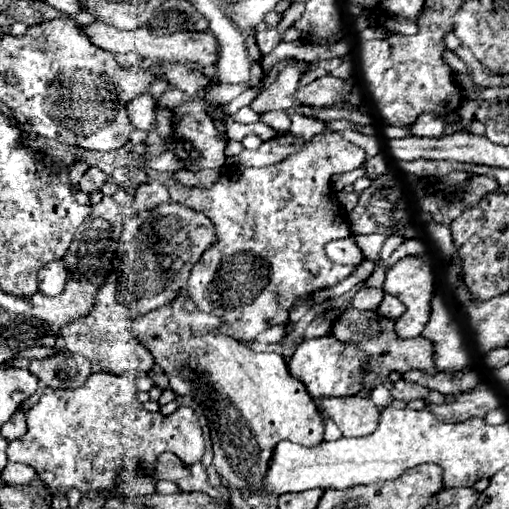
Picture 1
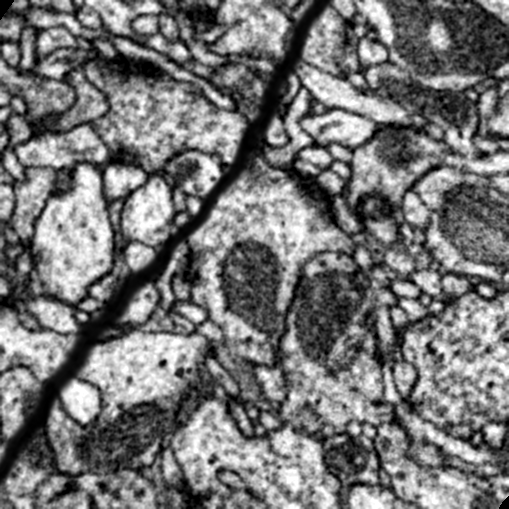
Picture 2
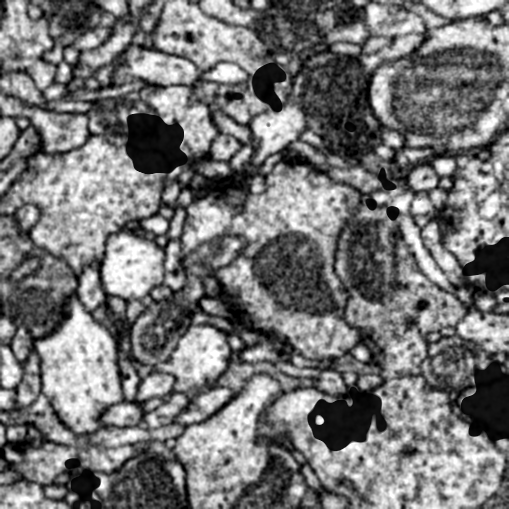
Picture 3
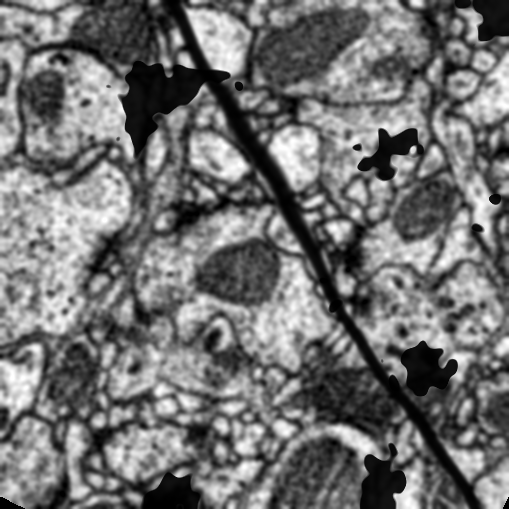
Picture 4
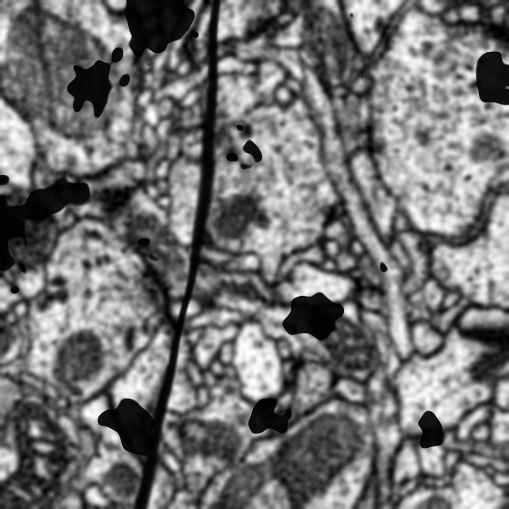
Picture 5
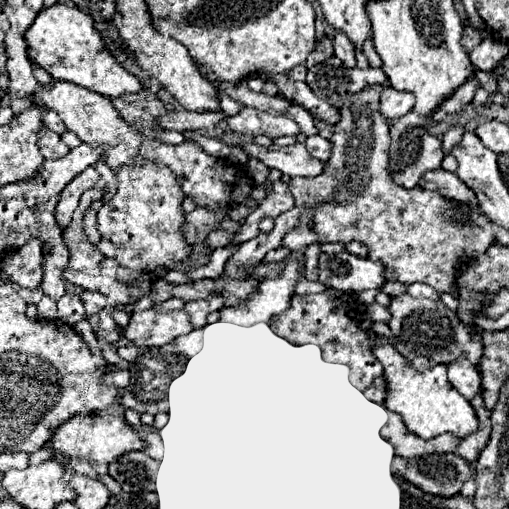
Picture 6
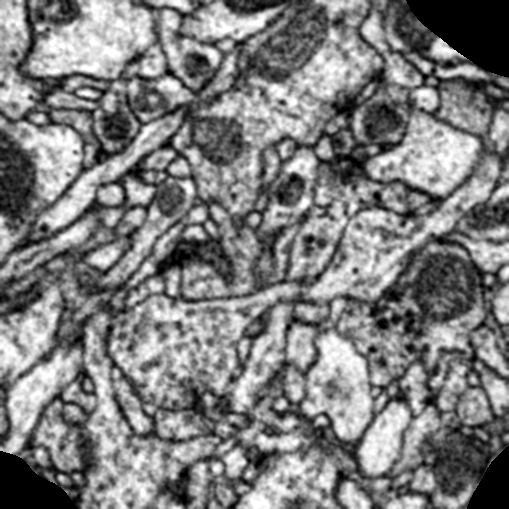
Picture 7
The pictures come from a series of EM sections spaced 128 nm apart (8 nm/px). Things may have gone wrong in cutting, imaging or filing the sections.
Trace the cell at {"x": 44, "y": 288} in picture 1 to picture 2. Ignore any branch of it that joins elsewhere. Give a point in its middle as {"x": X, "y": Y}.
{"x": 404, "y": 375}

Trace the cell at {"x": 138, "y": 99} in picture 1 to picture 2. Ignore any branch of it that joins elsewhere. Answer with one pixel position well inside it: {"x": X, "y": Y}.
{"x": 415, "y": 212}

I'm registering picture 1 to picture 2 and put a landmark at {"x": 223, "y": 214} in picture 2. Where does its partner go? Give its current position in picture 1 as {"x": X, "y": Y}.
{"x": 295, "y": 234}

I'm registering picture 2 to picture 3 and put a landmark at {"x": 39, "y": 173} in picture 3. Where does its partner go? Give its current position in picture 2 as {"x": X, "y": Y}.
{"x": 134, "y": 74}

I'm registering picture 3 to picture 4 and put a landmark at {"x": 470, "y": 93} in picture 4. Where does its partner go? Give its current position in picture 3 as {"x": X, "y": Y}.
{"x": 1, "y": 143}

